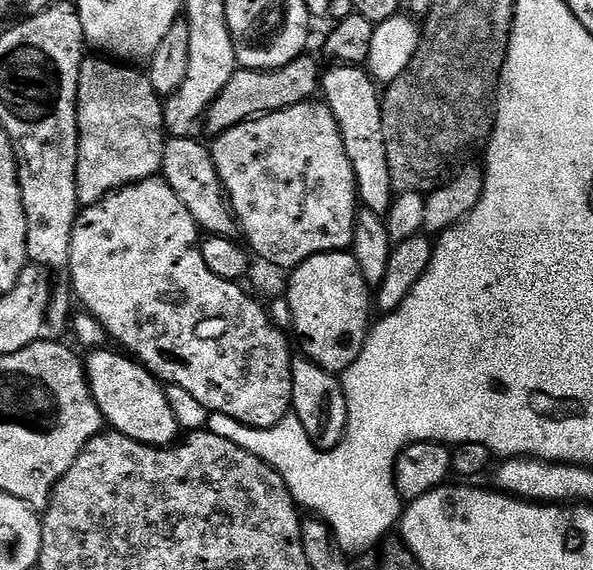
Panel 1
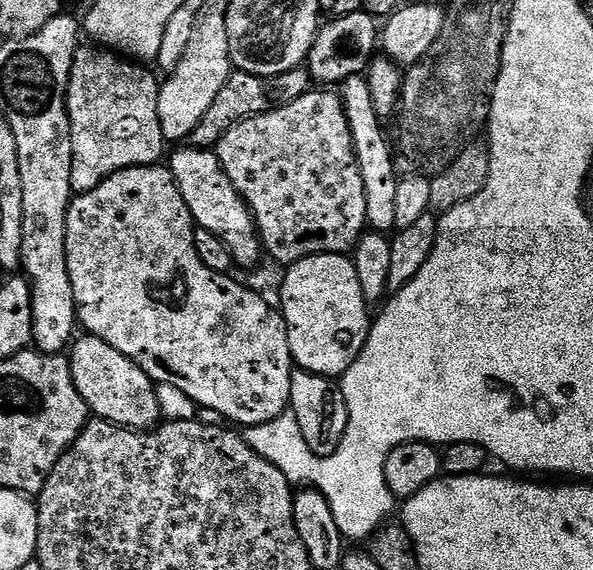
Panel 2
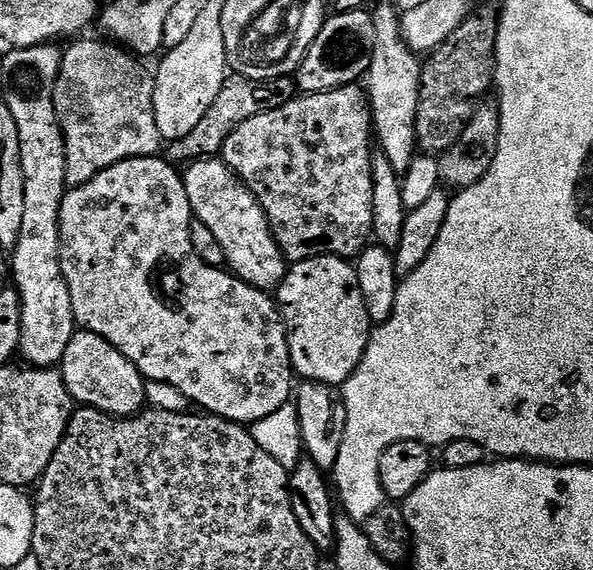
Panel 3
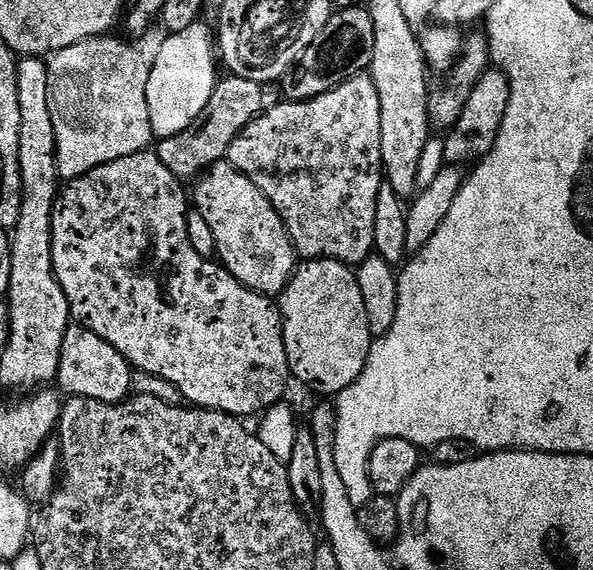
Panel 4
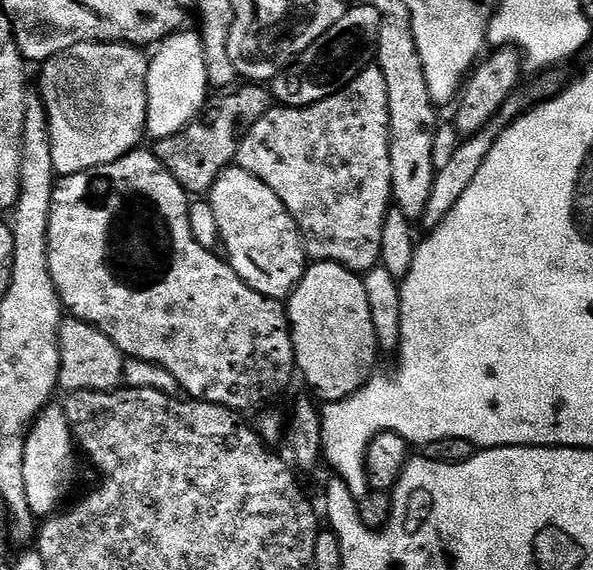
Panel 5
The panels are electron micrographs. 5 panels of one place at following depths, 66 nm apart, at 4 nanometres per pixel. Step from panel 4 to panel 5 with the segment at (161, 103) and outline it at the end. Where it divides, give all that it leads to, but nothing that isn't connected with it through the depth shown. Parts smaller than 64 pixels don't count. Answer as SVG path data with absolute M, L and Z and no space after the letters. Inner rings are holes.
M173 31L155 49L155 51L157 50L156 57L153 55L148 62L148 113L146 114L148 126L146 132L149 137L152 136L153 141L170 138L181 132L189 122L200 115L200 111L210 99L210 85L206 78L206 62L204 61L204 51L199 35L195 31L180 31Z

